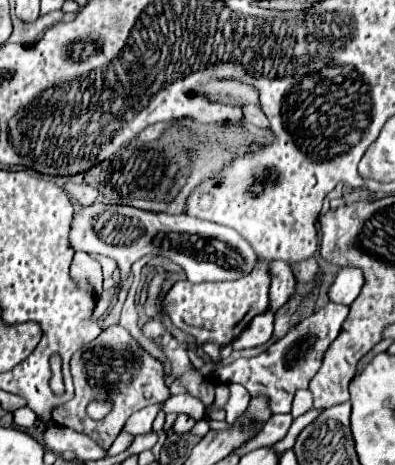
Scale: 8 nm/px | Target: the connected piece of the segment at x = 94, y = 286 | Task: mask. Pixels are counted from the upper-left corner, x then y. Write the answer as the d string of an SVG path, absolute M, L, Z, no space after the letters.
M76 252L72 266L70 266L70 278L74 280L74 284L88 292L90 296L94 296L96 300L100 300L103 292L103 273L102 266L98 260L86 260L90 258L84 252Z

